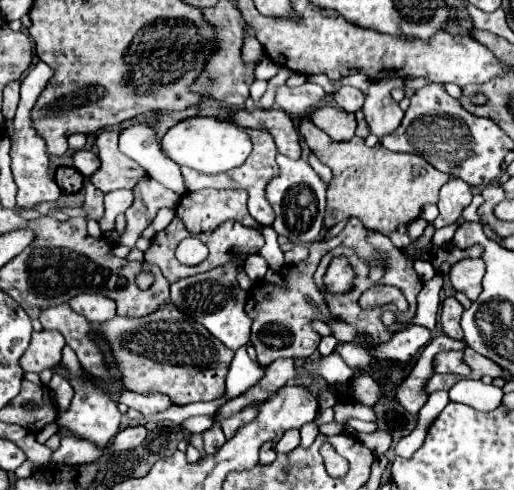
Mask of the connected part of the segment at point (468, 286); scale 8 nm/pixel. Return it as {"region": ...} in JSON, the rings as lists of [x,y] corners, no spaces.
{"region":[[[465,258],[451,268],[451,284],[455,290],[467,294],[469,300],[477,300],[481,294],[481,280],[485,274],[485,262],[481,258]]]}

